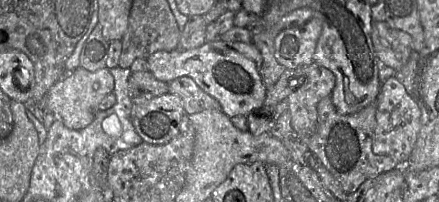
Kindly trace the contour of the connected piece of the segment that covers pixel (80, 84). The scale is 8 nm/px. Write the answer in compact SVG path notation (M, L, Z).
M78 67L47 91L44 95L44 109L51 111L67 128L81 130L94 120L100 102L113 91L114 77L107 67L94 72Z

